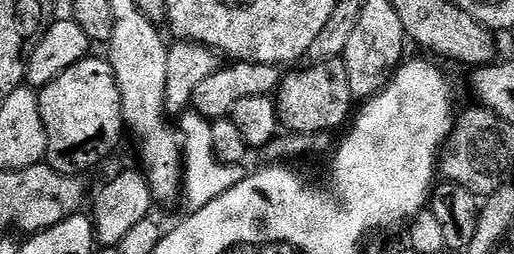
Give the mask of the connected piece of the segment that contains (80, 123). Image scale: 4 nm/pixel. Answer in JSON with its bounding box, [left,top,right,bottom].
[37,58,126,176]

